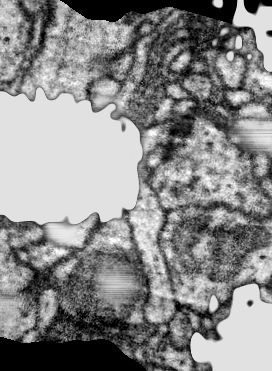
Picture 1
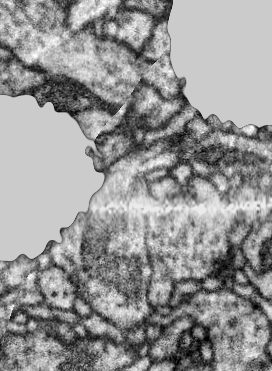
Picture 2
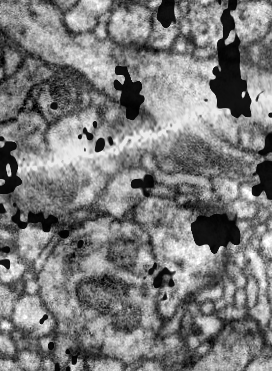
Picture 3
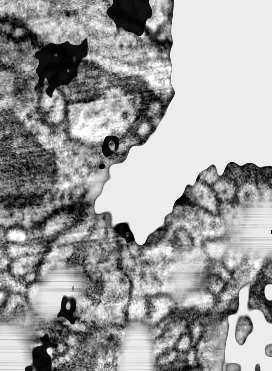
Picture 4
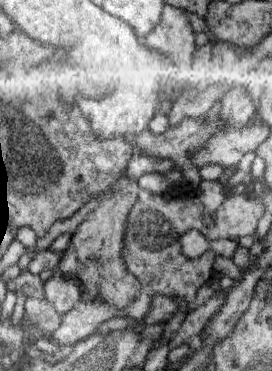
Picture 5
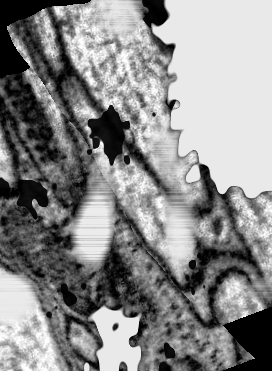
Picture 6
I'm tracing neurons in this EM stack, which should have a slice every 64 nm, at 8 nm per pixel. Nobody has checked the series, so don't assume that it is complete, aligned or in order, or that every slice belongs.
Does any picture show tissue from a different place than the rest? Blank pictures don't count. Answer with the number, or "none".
6

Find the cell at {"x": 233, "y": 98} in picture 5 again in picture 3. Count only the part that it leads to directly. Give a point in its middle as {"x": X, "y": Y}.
{"x": 229, "y": 131}

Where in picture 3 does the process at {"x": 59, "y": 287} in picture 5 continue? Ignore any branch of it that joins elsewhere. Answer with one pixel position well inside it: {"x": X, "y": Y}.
{"x": 29, "y": 317}

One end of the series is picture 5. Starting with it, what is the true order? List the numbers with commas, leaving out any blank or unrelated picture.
5, 4, 2, 1, 3

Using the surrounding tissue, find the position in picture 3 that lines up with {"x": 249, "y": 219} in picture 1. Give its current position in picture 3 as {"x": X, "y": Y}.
{"x": 144, "y": 299}

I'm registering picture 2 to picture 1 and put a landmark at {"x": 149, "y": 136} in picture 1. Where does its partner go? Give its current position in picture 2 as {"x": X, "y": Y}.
{"x": 184, "y": 174}

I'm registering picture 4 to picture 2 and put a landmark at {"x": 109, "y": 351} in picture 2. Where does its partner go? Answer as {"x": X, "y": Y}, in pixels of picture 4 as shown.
{"x": 95, "y": 369}

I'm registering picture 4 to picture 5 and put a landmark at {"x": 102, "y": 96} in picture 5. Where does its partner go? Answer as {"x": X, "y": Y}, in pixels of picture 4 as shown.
{"x": 89, "y": 98}

